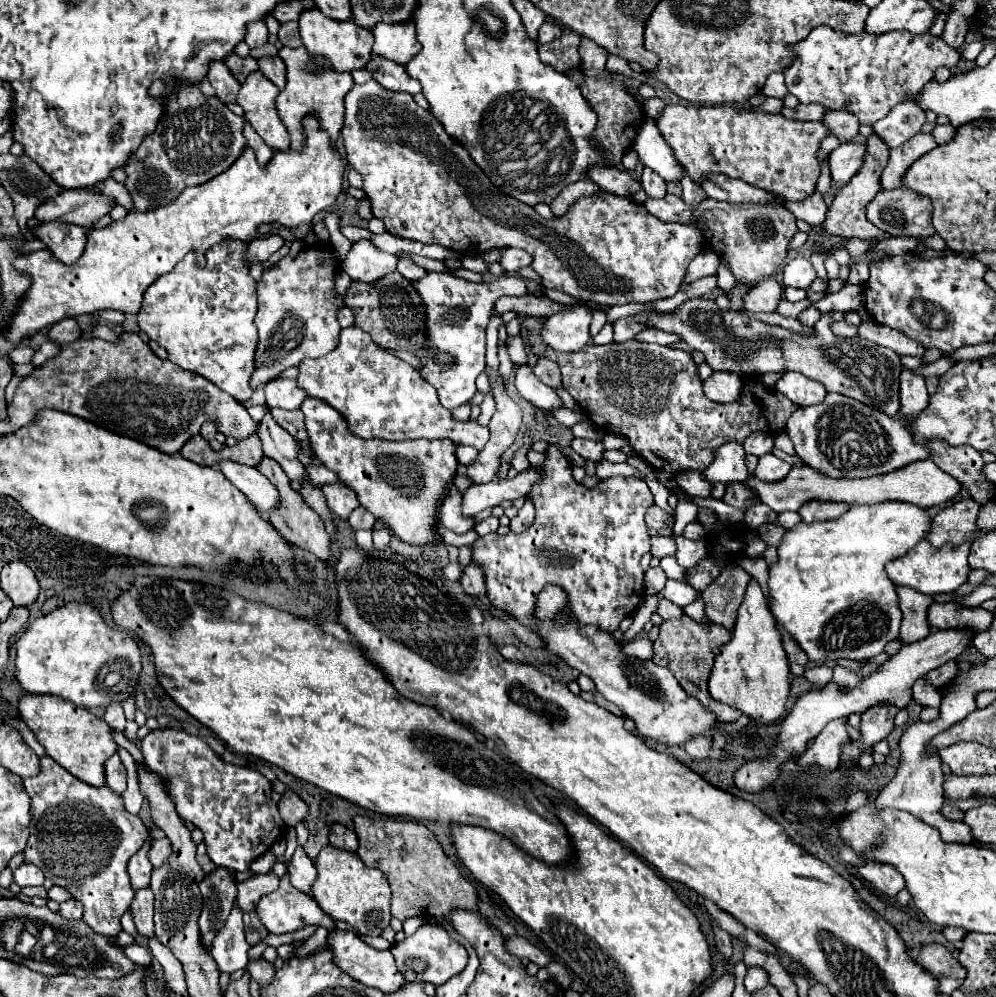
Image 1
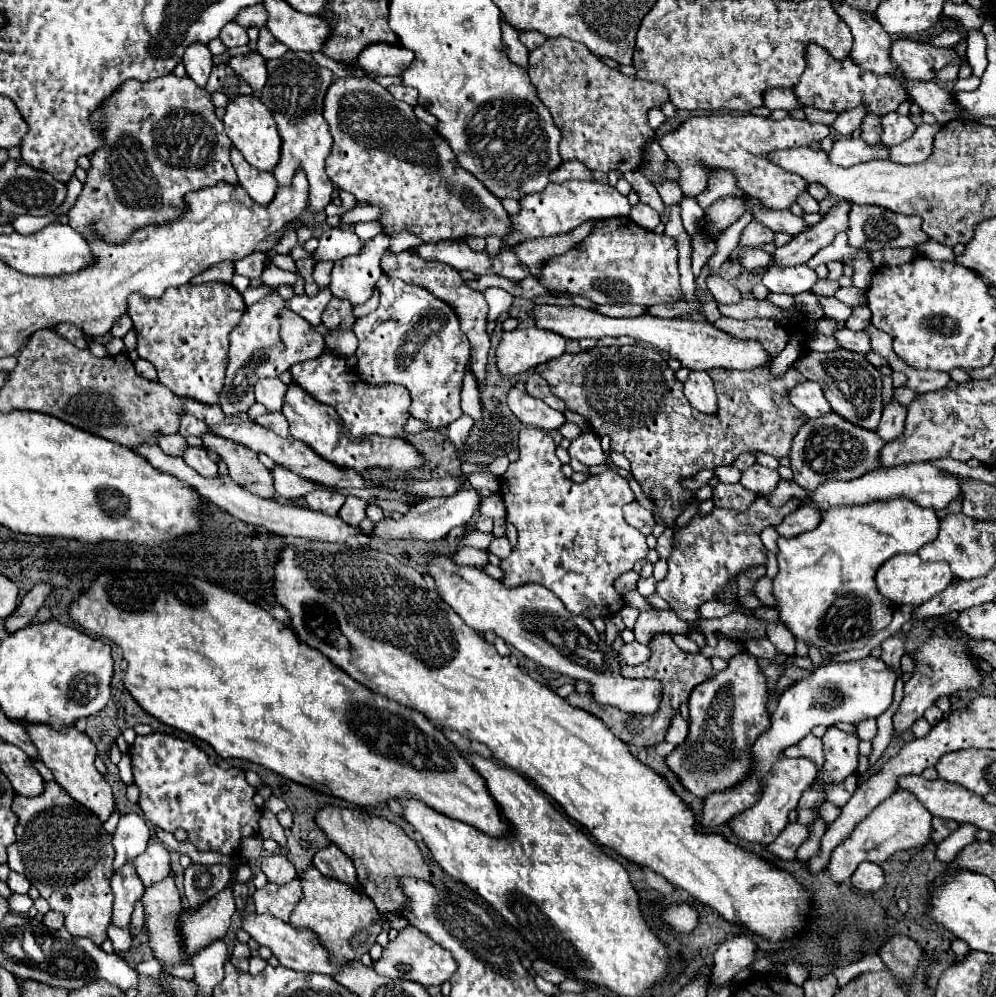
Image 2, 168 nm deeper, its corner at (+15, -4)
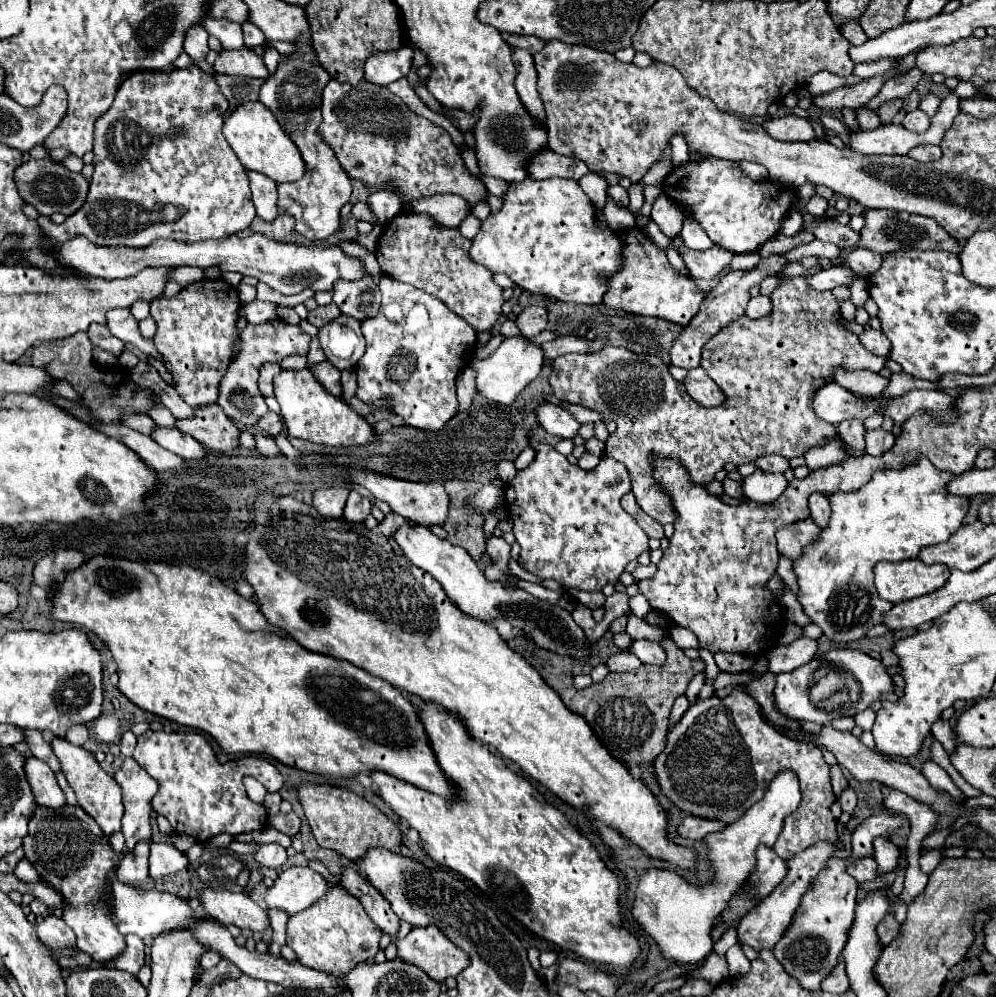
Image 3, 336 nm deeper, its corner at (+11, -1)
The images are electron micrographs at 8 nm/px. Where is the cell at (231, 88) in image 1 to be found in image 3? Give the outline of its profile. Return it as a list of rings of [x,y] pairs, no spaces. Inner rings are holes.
[[[201,24],[191,26],[191,30],[187,30],[183,50],[191,56],[191,60],[205,60],[205,56],[209,52],[207,38],[209,38],[209,34],[205,32],[205,28]]]

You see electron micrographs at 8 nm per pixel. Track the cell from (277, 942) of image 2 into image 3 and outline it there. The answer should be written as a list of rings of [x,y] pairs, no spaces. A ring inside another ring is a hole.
[[[205,888],[197,892],[197,900],[215,922],[225,926],[235,924],[241,930],[247,928],[251,932],[263,932],[269,926],[267,910],[253,902],[245,892]]]

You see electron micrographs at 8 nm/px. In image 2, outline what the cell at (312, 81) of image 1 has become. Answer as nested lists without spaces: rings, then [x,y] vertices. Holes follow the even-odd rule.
[[[287,51],[279,59],[267,61],[269,79],[261,91],[261,101],[271,109],[277,129],[281,133],[281,161],[273,171],[279,185],[289,185],[293,173],[301,167],[309,179],[309,209],[323,211],[333,193],[333,183],[325,173],[325,157],[331,151],[331,133],[329,125],[321,113],[321,105],[329,85],[335,81],[335,75],[319,67],[309,53]]]

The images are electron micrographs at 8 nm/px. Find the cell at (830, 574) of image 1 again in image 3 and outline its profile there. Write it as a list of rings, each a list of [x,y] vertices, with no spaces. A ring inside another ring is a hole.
[[[925,456],[919,462],[911,462],[899,470],[883,470],[873,474],[873,478],[855,492],[837,492],[831,494],[831,522],[821,532],[817,542],[807,546],[805,554],[793,562],[797,580],[799,580],[799,604],[805,614],[823,628],[823,634],[835,642],[859,640],[867,634],[869,628],[881,624],[883,614],[893,606],[879,598],[873,586],[873,566],[881,560],[909,560],[917,558],[919,550],[931,544],[949,540],[963,526],[963,518],[969,510],[971,498],[953,496],[947,490],[947,484],[955,474],[937,470]]]

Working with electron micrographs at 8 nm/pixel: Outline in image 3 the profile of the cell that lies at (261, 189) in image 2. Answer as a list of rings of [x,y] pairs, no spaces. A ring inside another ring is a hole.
[[[247,172],[251,180],[251,192],[253,192],[253,204],[257,210],[257,216],[265,222],[271,222],[277,218],[277,184],[271,178],[265,178],[265,174]]]

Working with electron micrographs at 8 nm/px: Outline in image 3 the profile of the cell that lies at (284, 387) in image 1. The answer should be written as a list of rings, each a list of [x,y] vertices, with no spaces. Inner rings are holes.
[[[267,362],[259,370],[259,390],[263,396],[273,396],[273,376],[281,372],[281,366],[275,362]]]

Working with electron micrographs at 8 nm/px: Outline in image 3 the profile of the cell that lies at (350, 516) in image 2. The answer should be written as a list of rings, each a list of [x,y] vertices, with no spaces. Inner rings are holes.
[[[351,490],[351,494],[349,494],[349,500],[347,500],[347,504],[345,504],[345,518],[349,520],[349,522],[363,522],[367,516],[371,514],[371,500],[369,498],[363,498],[359,492],[355,492],[355,490]]]

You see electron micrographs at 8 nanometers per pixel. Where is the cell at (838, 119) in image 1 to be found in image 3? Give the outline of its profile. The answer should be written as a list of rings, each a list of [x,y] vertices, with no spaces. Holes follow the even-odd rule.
[[[911,68],[905,76],[899,76],[899,78],[891,78],[885,82],[883,90],[877,94],[877,98],[873,98],[869,102],[869,108],[871,110],[877,110],[885,100],[893,100],[893,98],[907,98],[913,88],[919,84],[923,72],[917,70],[917,68]]]

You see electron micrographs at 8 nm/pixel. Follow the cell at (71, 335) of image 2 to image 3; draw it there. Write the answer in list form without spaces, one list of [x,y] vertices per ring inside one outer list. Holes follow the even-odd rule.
[[[93,324],[93,326],[89,326],[87,334],[89,334],[89,340],[93,342],[93,346],[99,346],[99,348],[103,348],[103,350],[115,354],[115,356],[121,356],[123,348],[125,348],[125,342],[121,342],[119,338],[115,338],[115,336],[109,332],[107,326]]]

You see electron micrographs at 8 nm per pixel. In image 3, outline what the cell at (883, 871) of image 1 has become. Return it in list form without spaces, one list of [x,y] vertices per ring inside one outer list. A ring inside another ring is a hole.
[[[865,856],[865,858],[859,858],[855,862],[851,862],[847,866],[847,872],[861,884],[861,882],[869,882],[877,876],[877,864],[873,862],[873,858]]]

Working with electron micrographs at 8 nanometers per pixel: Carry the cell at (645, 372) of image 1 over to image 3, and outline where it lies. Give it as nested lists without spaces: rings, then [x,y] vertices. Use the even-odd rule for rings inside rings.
[[[805,276],[791,278],[785,282],[785,286],[777,286],[777,290],[771,294],[771,304],[773,310],[765,318],[749,320],[743,316],[725,326],[707,342],[711,344],[711,378],[717,378],[727,396],[727,402],[719,408],[699,406],[687,394],[685,386],[671,378],[661,358],[631,354],[625,348],[607,346],[595,354],[565,354],[553,360],[551,386],[559,400],[591,408],[617,422],[617,430],[605,444],[605,456],[627,466],[637,504],[659,524],[675,522],[675,510],[671,508],[669,498],[665,498],[663,490],[651,478],[651,454],[663,454],[683,462],[691,474],[691,480],[697,484],[709,484],[727,462],[741,466],[767,454],[779,454],[785,458],[803,456],[809,448],[823,446],[827,440],[837,438],[837,428],[833,424],[821,422],[821,418],[813,414],[811,406],[813,394],[817,388],[833,380],[835,368],[879,372],[885,366],[883,356],[875,356],[865,350],[859,342],[859,336],[841,326],[843,316],[833,292],[813,290],[809,284],[805,284]]]

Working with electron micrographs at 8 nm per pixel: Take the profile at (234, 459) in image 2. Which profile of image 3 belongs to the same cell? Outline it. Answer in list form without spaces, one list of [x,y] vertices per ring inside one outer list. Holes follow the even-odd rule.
[[[199,406],[193,410],[193,418],[175,420],[177,428],[183,434],[193,436],[203,446],[221,452],[233,452],[239,446],[239,430],[225,416],[221,406]]]

